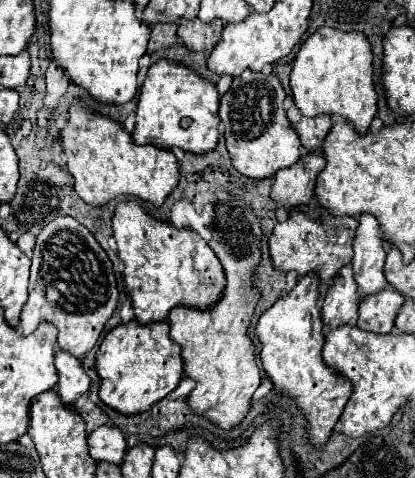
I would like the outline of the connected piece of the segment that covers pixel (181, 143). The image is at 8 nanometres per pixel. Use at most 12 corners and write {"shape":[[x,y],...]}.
{"shape":[[160,59],[132,139],[196,155],[220,139],[216,85]]}

